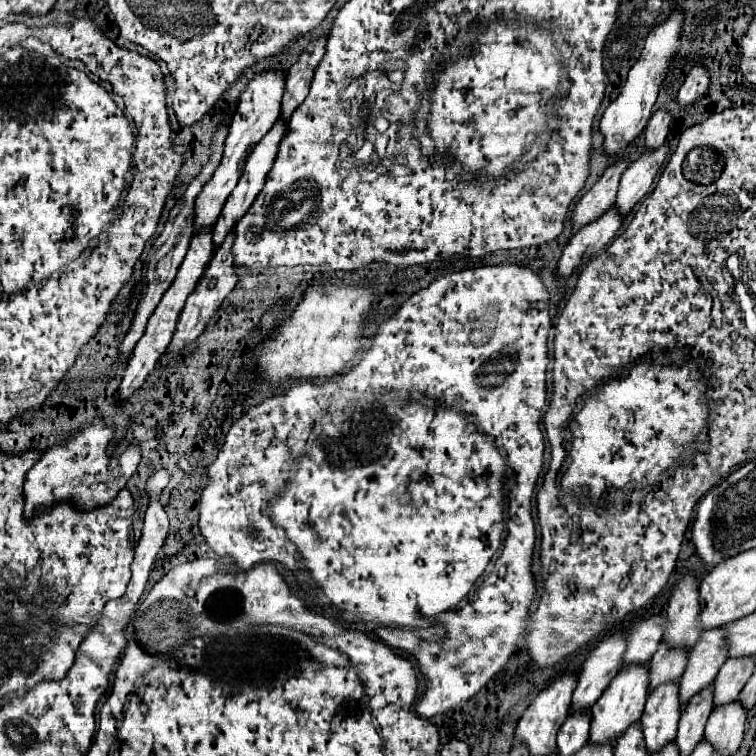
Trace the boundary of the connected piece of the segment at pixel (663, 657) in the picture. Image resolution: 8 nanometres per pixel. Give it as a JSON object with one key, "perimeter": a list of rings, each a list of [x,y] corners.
{"perimeter":[[[660,642],[658,652],[652,656],[648,668],[650,668],[650,688],[656,688],[664,682],[678,680],[682,676],[682,668],[686,668],[686,656],[688,652],[674,652],[670,644]]]}

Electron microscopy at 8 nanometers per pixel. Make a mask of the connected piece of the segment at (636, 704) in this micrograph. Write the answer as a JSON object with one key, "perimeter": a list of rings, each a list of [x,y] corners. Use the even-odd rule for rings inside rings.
{"perimeter":[[[622,668],[616,678],[608,684],[606,692],[596,700],[592,706],[592,726],[590,726],[590,740],[604,744],[608,740],[616,740],[626,732],[630,724],[642,716],[642,708],[646,704],[650,688],[646,688],[646,668]]]}

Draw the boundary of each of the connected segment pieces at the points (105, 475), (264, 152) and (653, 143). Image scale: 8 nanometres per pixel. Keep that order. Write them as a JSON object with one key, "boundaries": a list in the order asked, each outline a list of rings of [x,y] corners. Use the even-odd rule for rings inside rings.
{"boundaries":[[[[98,416],[92,424],[68,434],[64,440],[46,450],[38,464],[34,464],[24,482],[26,510],[24,514],[30,518],[34,514],[34,506],[38,504],[54,504],[56,500],[72,498],[74,504],[82,510],[92,510],[104,504],[110,504],[116,498],[116,492],[126,486],[128,478],[134,474],[140,464],[140,448],[126,448],[122,454],[110,454],[108,444],[114,438],[114,428],[106,426]]],[[[282,116],[278,118],[278,124],[274,124],[274,128],[252,148],[252,152],[248,154],[248,160],[246,160],[246,166],[244,166],[244,172],[242,172],[242,178],[238,180],[234,192],[230,194],[230,200],[226,200],[224,208],[222,208],[222,216],[218,216],[216,220],[216,226],[214,226],[214,244],[220,246],[222,240],[232,232],[232,228],[236,226],[236,222],[246,214],[246,210],[252,206],[254,198],[258,196],[258,192],[262,190],[262,184],[272,168],[272,162],[274,162],[274,156],[278,154],[278,144],[282,142],[282,136],[286,136],[286,128],[288,128],[288,120],[284,120]]],[[[658,108],[652,118],[648,120],[648,126],[644,130],[646,134],[646,148],[658,148],[664,144],[668,132],[672,126],[672,112],[668,108]]]]}

